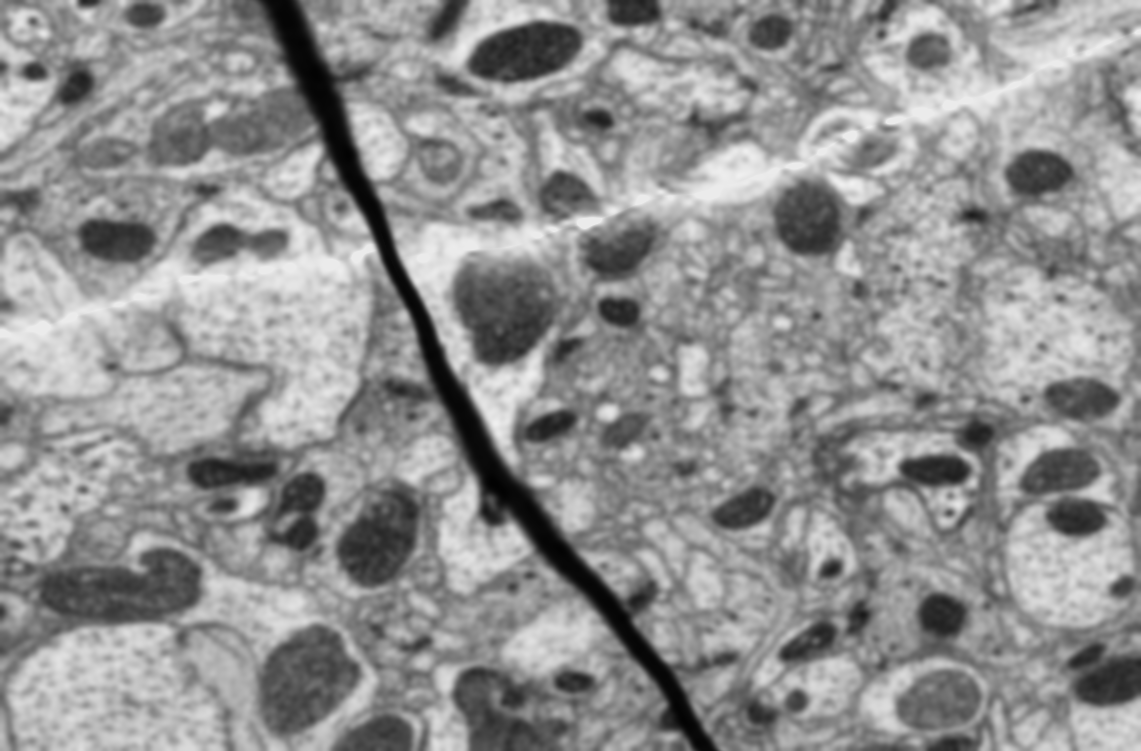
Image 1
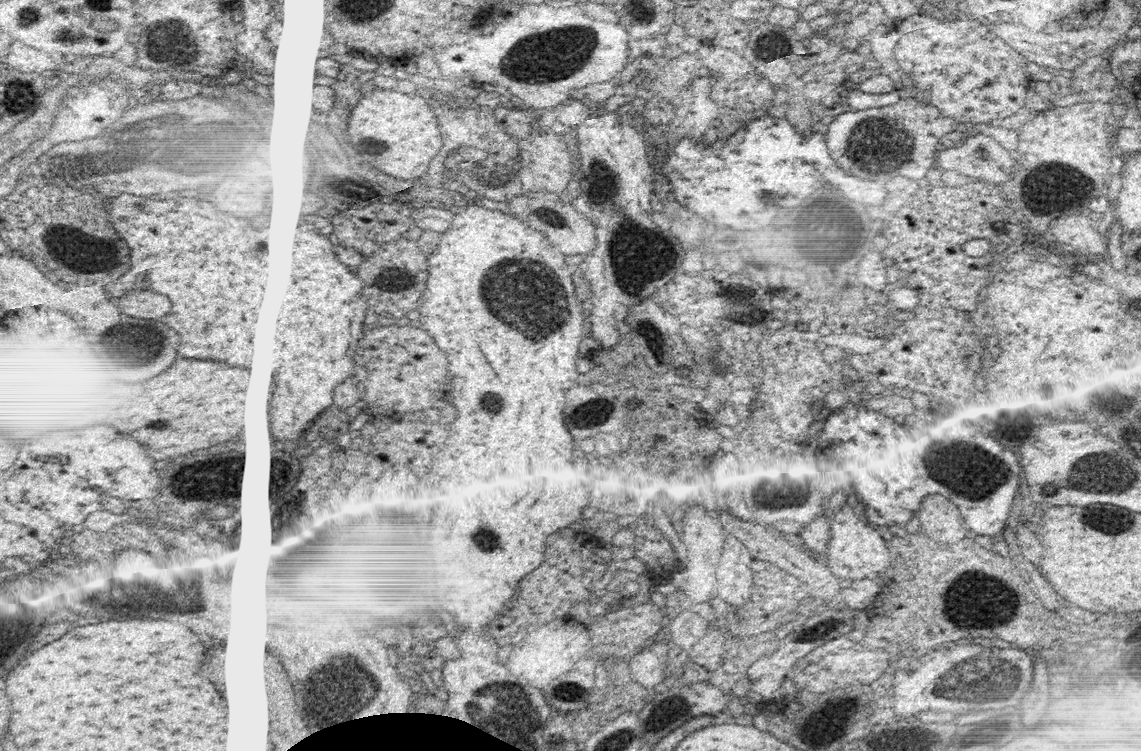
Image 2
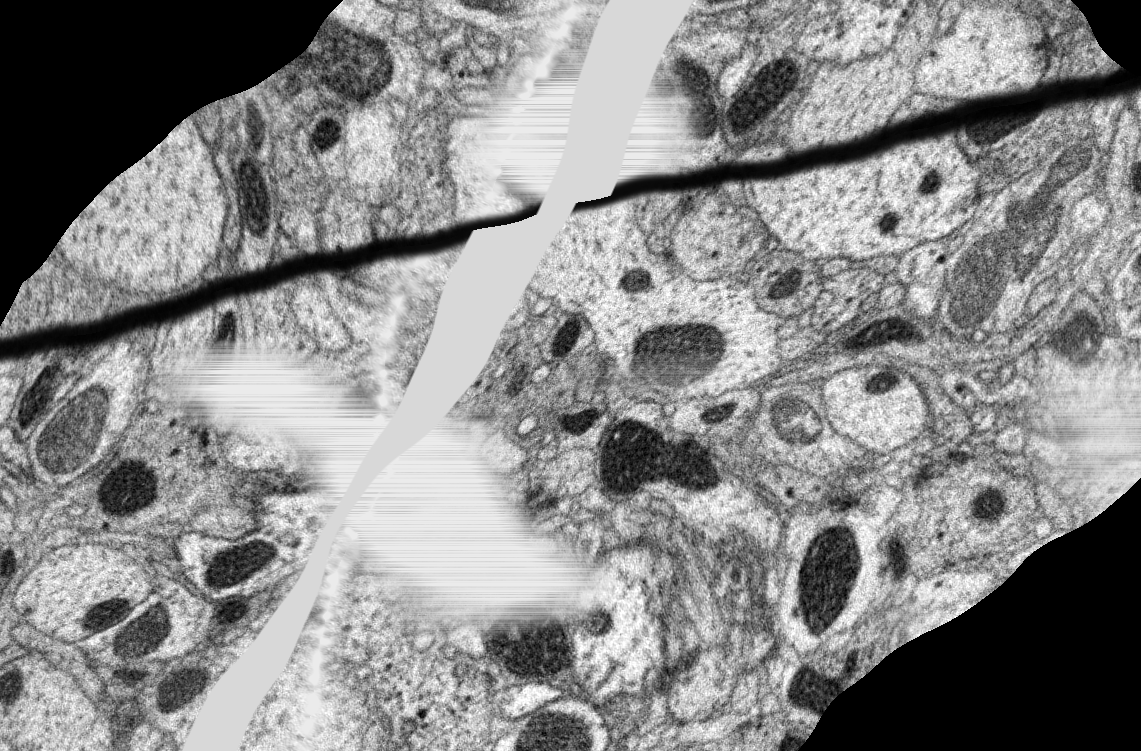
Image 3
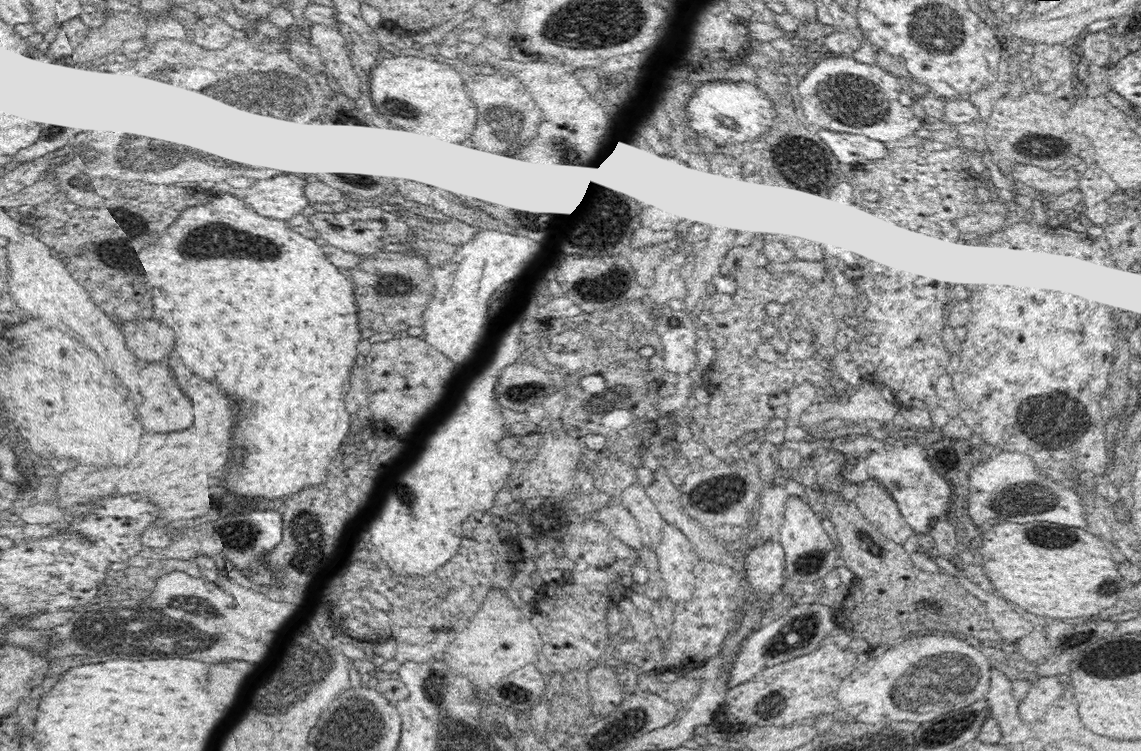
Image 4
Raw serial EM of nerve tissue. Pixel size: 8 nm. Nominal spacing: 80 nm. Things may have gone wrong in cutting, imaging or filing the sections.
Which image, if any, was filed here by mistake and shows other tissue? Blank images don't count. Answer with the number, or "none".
none

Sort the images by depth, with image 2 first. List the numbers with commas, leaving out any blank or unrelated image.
2, 3, 1, 4

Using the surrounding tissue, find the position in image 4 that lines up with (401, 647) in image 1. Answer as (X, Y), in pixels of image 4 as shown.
(363, 641)

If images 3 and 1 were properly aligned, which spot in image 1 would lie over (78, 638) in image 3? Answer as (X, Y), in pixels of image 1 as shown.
(1116, 518)

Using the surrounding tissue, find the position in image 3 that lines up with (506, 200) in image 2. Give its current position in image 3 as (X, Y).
(756, 396)

